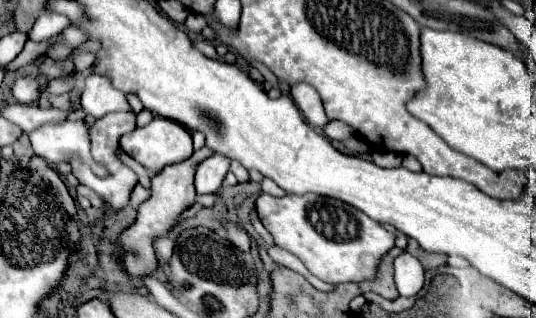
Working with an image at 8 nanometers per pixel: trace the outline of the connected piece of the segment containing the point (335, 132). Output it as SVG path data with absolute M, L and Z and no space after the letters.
M328 122L324 128L322 128L324 136L328 140L344 140L344 138L350 138L352 136L352 130L350 126L342 124L342 122Z

